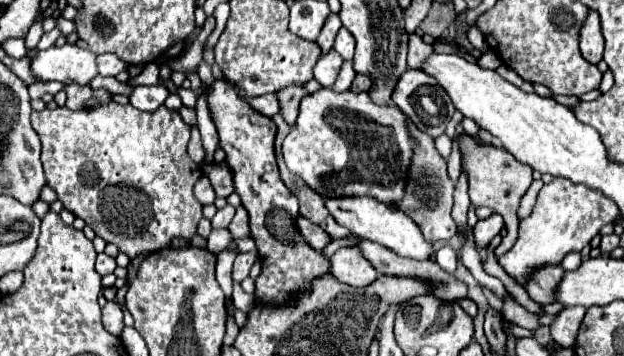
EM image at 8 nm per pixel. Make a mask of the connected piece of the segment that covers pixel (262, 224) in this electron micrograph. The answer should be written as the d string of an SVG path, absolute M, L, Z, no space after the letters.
M216 81L212 85L208 93L208 105L220 135L220 147L226 151L226 163L234 175L236 193L250 215L252 239L256 241L258 253L262 257L262 273L256 279L256 297L264 303L282 303L296 295L296 291L308 289L314 277L326 273L328 259L324 259L320 251L308 247L296 231L298 201L284 187L278 175L274 155L274 121L258 115L252 107L248 107L246 99L242 99L228 81Z

